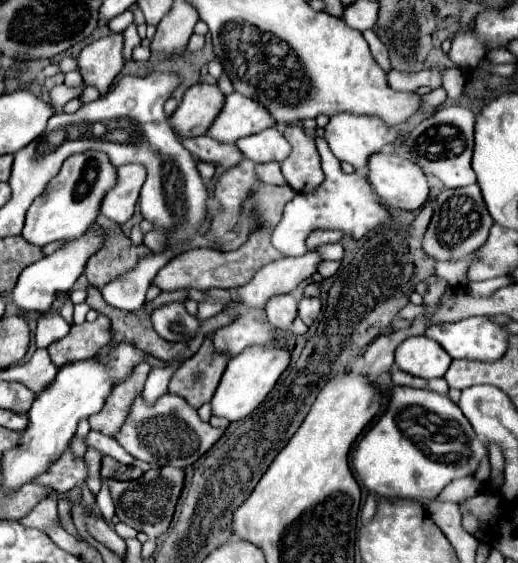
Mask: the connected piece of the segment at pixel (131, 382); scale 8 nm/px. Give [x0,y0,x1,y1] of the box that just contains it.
[89,362,151,434]

